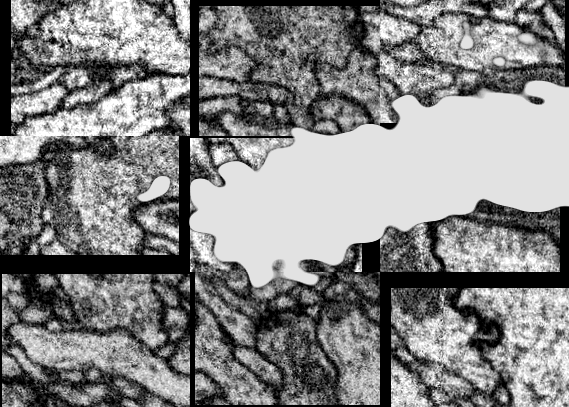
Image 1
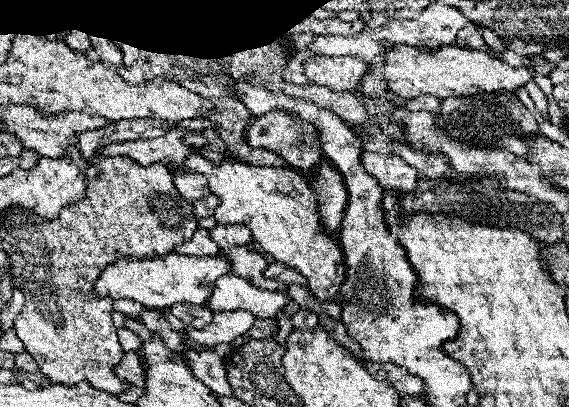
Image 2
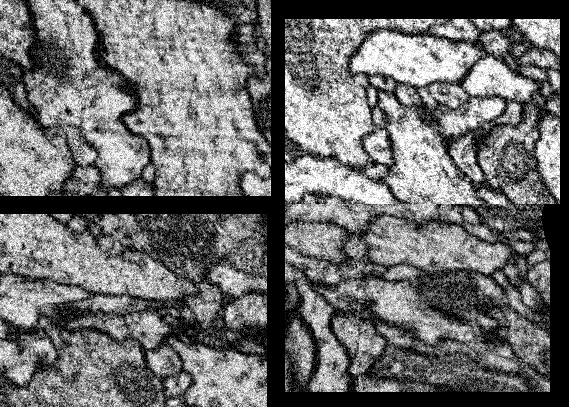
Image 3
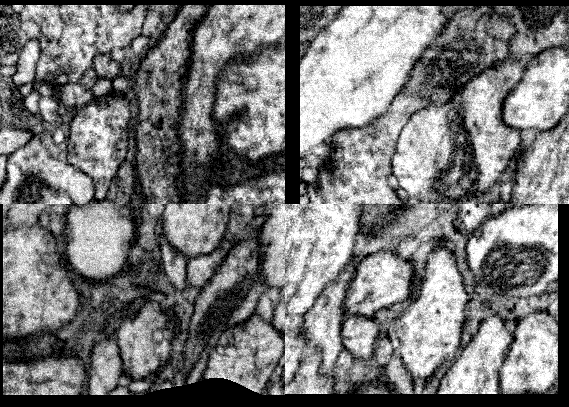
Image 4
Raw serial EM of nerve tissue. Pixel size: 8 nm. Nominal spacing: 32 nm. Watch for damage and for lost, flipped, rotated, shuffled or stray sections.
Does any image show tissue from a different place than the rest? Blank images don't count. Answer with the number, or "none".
4

